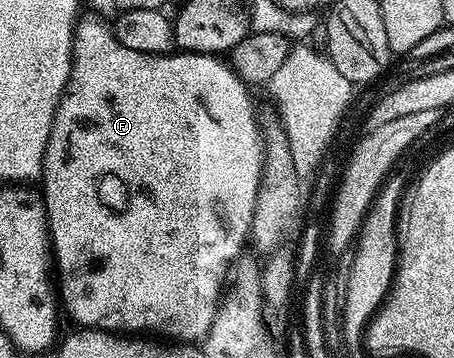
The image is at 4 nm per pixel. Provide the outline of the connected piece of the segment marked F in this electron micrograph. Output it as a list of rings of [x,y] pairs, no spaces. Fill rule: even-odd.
[[[93,16],[86,20],[78,19],[73,29],[73,64],[70,66],[69,80],[65,83],[65,92],[57,103],[53,128],[49,131],[49,141],[45,146],[45,157],[41,160],[40,179],[45,180],[43,199],[45,217],[49,219],[51,256],[56,271],[57,268],[61,271],[59,300],[64,311],[65,308],[69,311],[74,325],[104,328],[106,332],[118,334],[170,336],[173,342],[197,342],[208,331],[223,295],[227,273],[240,255],[239,246],[253,227],[253,203],[260,184],[263,145],[255,112],[253,116],[249,109],[249,96],[245,93],[247,85],[236,76],[226,61],[224,64],[221,61],[224,59],[203,52],[178,51],[177,56],[173,55],[156,56],[139,54],[139,50],[127,50],[127,46],[115,38],[108,23],[104,24]]]

